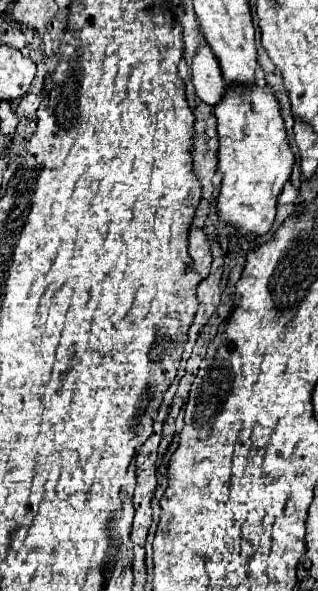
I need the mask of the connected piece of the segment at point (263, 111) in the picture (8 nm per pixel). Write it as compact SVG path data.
M228 85L228 91L214 107L214 117L218 121L218 171L222 173L222 187L218 195L218 215L220 221L232 225L234 229L246 229L246 235L264 235L274 223L276 199L290 179L292 165L296 161L290 143L286 139L286 127L282 119L280 103L272 87L258 85Z

